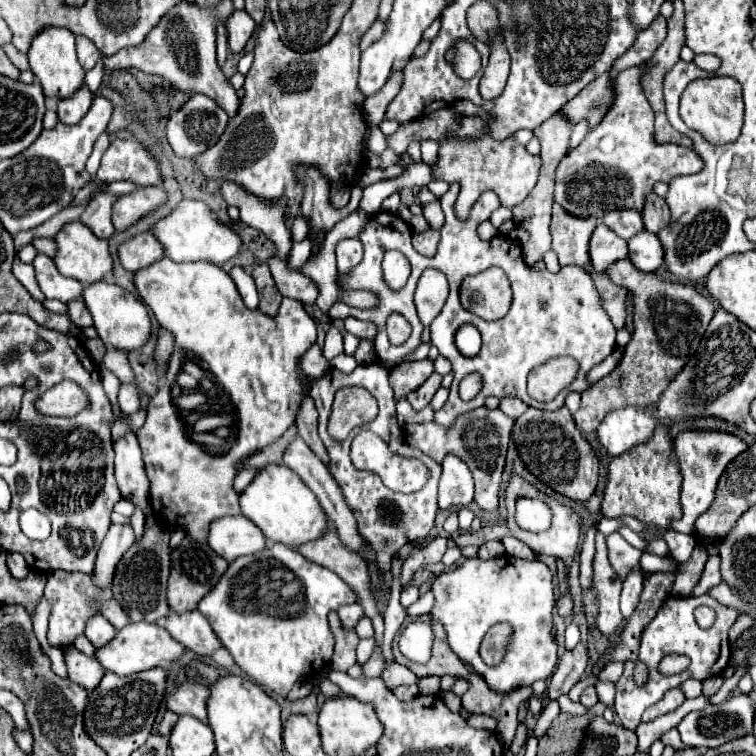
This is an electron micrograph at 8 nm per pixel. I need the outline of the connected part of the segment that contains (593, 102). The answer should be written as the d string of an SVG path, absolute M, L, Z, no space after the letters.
M606 72L598 76L598 80L592 80L578 96L574 96L574 100L570 100L570 104L562 106L560 112L570 112L570 120L574 120L574 124L586 118L590 122L590 128L594 128L608 112L612 96L614 96L612 80Z

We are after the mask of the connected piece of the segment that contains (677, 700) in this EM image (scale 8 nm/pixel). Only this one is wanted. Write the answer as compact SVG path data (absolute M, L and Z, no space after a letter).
M674 688L674 690L670 690L670 692L666 692L664 698L662 698L658 704L650 706L650 708L644 712L642 722L650 722L650 720L654 720L654 718L658 718L658 716L662 716L662 714L668 714L668 712L676 710L684 700L686 700L686 698L684 698L684 694L680 692L680 688Z

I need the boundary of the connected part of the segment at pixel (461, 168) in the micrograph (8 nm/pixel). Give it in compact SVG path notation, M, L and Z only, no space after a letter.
M486 136L482 144L442 142L438 160L432 164L434 180L444 180L444 182L458 180L460 182L460 192L456 198L454 210L461 220L467 219L472 204L486 190L494 190L502 206L506 208L520 204L530 194L530 190L536 186L538 174L540 174L540 156L526 152L526 148L516 144L512 138L496 142L496 140L490 140L490 136Z

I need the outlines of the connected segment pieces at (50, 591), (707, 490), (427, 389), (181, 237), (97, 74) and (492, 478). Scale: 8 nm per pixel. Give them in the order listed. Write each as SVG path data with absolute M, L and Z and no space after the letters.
M52 570L48 572L48 584L46 584L44 596L48 598L48 604L52 606L50 624L48 624L48 640L50 644L66 644L84 632L86 620L94 614L99 614L102 603L110 600L113 594L108 588L100 590L94 586L94 574Z
M682 430L674 438L674 446L676 446L676 456L678 456L678 462L682 468L682 476L684 476L684 482L682 482L684 516L682 516L682 520L674 522L674 530L682 534L694 534L694 520L702 512L706 512L706 508L710 508L722 472L738 454L742 454L748 448L748 444L740 436L734 436L730 432Z
M434 372L414 394L410 394L406 400L410 402L410 406L420 412L422 408L426 408L432 400L432 396L436 394L436 390L440 388L440 382L442 382L442 374L440 372Z
M182 198L178 206L162 220L152 226L156 240L164 248L164 256L176 262L208 260L214 264L224 264L228 258L240 252L240 238L218 220L218 216L200 200Z
M98 62L90 72L86 72L86 78L84 78L84 82L86 82L86 86L92 90L92 92L96 92L98 88L100 88L100 82L102 82L102 62Z
M480 406L476 410L460 414L450 428L444 428L442 424L418 424L408 434L408 446L424 452L432 460L440 462L448 456L460 456L474 478L474 502L484 512L498 512L498 494L500 494L500 478L504 470L506 460L506 448L510 442L510 428L514 426L514 420L506 416L500 408L486 408Z

